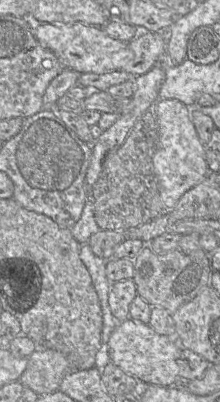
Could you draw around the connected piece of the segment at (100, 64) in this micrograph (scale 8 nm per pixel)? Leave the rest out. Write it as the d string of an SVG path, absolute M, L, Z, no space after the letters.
M33 22L33 32L38 42L52 51L66 69L78 73L106 73L120 70L132 59L128 43L109 36L101 26L84 23Z

